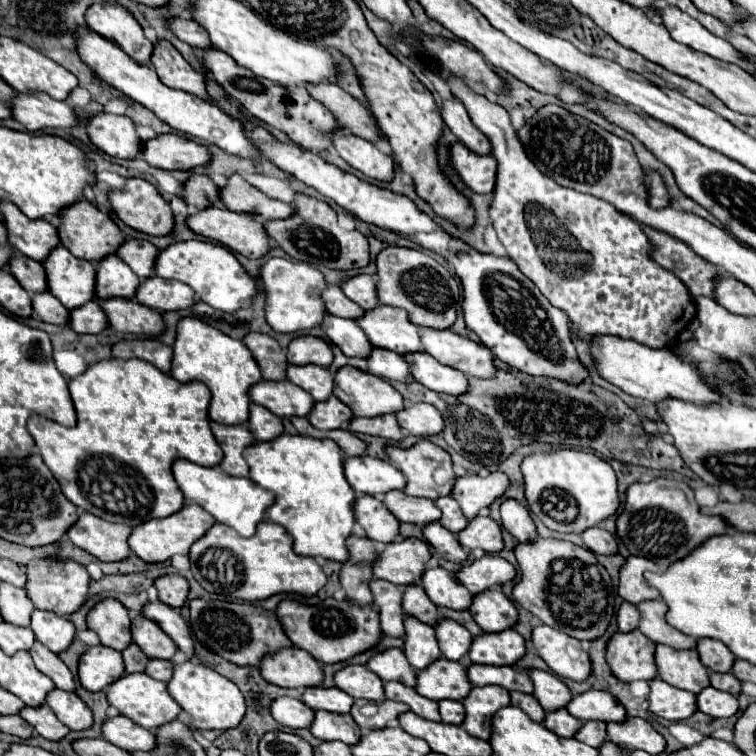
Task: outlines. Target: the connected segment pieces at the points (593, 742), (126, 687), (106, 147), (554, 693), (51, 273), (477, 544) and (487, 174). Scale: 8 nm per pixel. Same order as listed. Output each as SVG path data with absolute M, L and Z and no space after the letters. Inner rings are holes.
M588 720L588 722L584 722L584 726L576 734L576 738L592 748L600 748L606 742L606 724Z
M144 672L142 674L126 674L126 676L122 676L120 680L116 680L114 684L110 684L106 688L106 696L108 696L110 706L118 708L122 716L134 720L136 724L144 726L146 730L152 730L152 728L158 728L162 724L168 724L168 722L176 720L176 716L182 710L176 704L176 700L168 694L168 688L166 688L164 682L154 680Z
M102 112L88 122L88 136L94 146L112 158L134 160L142 152L142 138L128 116Z
M530 670L528 674L534 682L534 696L538 698L544 712L554 712L558 708L564 708L566 702L572 700L570 688L556 674L542 670Z
M64 246L50 252L44 262L50 292L68 308L76 310L96 296L96 266L72 256Z
M490 516L474 518L462 532L458 532L458 540L464 548L480 548L486 554L498 554L504 548L502 528Z
M462 142L452 144L452 164L460 178L478 194L490 194L494 192L494 176L498 162L492 154L478 156L476 152L470 152Z

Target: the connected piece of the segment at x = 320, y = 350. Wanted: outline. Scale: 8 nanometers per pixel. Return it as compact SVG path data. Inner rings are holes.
M298 336L288 346L288 364L294 366L306 366L306 364L318 364L328 368L332 364L332 344L318 336Z

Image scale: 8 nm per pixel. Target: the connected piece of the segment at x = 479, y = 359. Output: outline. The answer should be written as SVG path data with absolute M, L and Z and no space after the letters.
M420 328L420 338L430 356L444 366L464 372L466 376L490 378L496 372L494 354L470 338L458 336L452 330L432 328Z

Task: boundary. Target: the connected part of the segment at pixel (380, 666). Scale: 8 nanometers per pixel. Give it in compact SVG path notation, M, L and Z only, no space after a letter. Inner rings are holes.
M390 648L382 654L376 654L374 658L370 658L368 668L374 674L378 674L384 682L396 680L410 688L416 686L416 672L414 672L414 668L410 668L404 652L398 648Z

